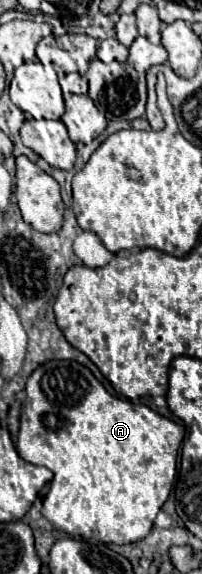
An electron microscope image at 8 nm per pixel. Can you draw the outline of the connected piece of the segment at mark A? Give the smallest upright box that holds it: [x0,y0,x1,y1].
[17,361,185,545]

